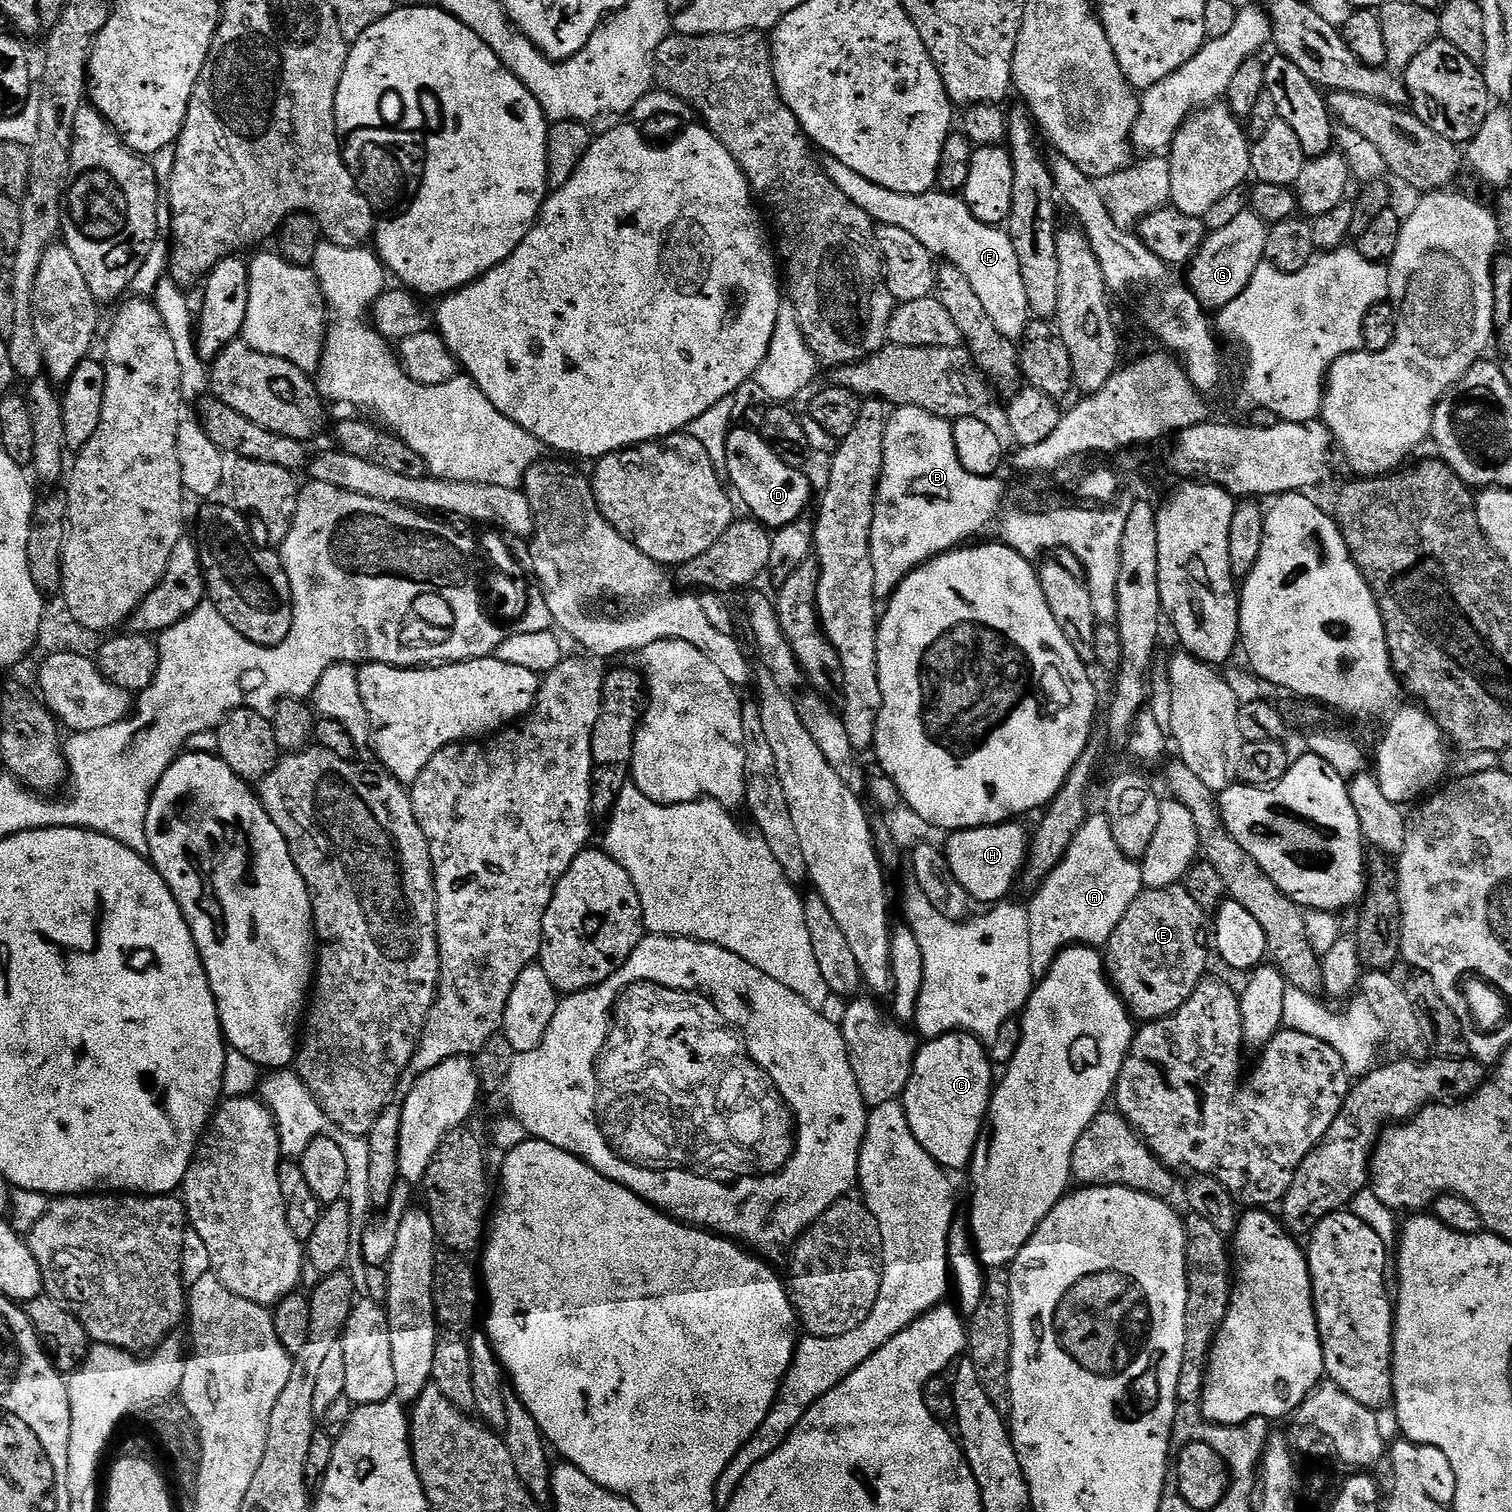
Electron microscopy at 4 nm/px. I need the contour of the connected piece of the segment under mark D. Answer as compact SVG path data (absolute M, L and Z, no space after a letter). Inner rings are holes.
M733 427L725 439L724 452L729 483L734 484L753 519L775 530L805 515L812 494L807 476L781 459L759 431Z

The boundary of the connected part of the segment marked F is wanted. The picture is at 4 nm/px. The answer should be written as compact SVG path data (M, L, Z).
M825 155L822 167L825 175L858 210L862 210L877 225L896 226L912 234L930 252L933 257L945 256L943 259L952 264L974 286L974 294L986 309L986 314L994 321L998 334L1016 342L1025 335L1030 323L1026 286L1022 282L1022 270L1018 266L1018 254L1014 242L1003 227L983 224L968 209L968 203L959 195L933 190L917 196L898 194L862 178L850 166L838 162L833 156Z

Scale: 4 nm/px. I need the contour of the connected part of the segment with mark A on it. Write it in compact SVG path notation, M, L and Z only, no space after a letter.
M1105 813L1089 815L1079 832L1074 836L1059 866L1043 881L1032 902L1027 905L1030 914L1031 970L1035 979L1043 979L1053 962L1067 947L1089 946L1100 948L1109 940L1126 910L1144 890L1142 867L1131 857L1127 857L1116 842Z

